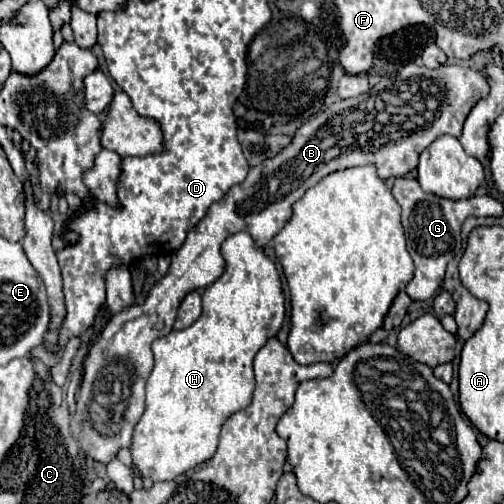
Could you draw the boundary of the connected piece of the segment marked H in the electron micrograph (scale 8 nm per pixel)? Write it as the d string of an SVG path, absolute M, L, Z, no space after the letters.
M237 232L233 236L229 236L223 244L221 244L221 256L225 260L225 272L221 274L219 280L215 280L211 286L205 288L203 292L203 314L199 316L199 320L195 324L191 324L189 328L185 330L171 330L167 336L163 338L157 338L153 342L153 354L155 354L155 368L147 380L147 400L145 400L145 412L139 420L139 424L135 426L135 432L133 432L133 446L131 446L131 456L133 456L133 462L135 466L139 468L139 472L145 476L145 478L151 478L153 482L165 482L165 480L173 480L177 478L179 474L207 462L215 450L217 450L217 438L219 438L219 430L223 426L223 422L247 408L251 404L251 396L253 396L253 384L255 384L255 378L253 378L253 358L255 354L267 344L269 338L275 338L283 326L283 320L285 320L285 296L283 296L283 286L281 286L281 276L279 276L279 270L275 266L275 260L269 258L263 248L259 248L253 238L247 234L247 232Z

